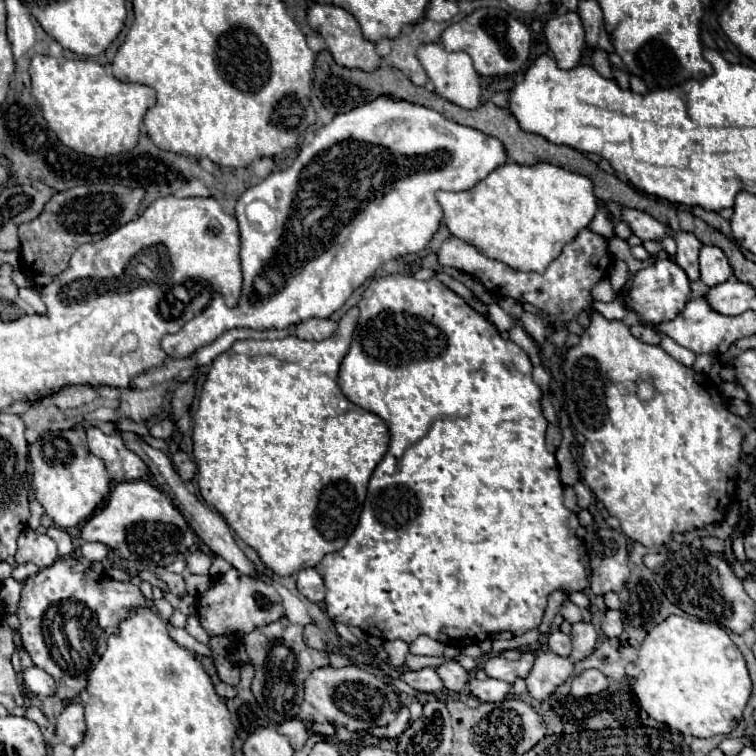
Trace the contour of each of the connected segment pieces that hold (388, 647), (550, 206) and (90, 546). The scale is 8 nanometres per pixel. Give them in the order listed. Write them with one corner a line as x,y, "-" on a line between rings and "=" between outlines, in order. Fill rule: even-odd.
385,641
383,649
389,655
391,665
395,665
395,667
405,665
405,657
409,653
409,645
405,641
=
505,163
467,191
439,191
443,221
453,237
473,245
489,259
507,263
517,271
543,273
545,267
585,229
595,211
593,183
551,163
=
83,543
81,545
81,553
89,561
103,561
109,551
107,551
107,547
103,543

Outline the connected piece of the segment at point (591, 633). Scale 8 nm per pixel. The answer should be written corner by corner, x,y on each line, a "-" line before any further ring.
585,621
573,623
571,641
573,641
571,659
575,659
575,661
585,659
587,655
591,655
591,651
597,645
597,629
593,627
593,623
585,623

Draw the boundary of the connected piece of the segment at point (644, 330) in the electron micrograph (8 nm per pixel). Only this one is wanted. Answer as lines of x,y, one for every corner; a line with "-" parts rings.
635,323
635,325
631,325
629,329
631,329
631,333
633,333
637,339
641,339
643,343
649,343
649,345
659,345
659,343
661,343
661,337
659,337
659,333
657,333
653,327
645,327
645,325
641,325
641,323

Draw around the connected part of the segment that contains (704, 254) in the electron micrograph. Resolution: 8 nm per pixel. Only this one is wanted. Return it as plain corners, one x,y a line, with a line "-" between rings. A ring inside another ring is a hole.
705,245
699,255
699,265
701,265
701,281
709,287
725,283
729,281
729,277
733,277
733,269
729,267
729,261
719,247

